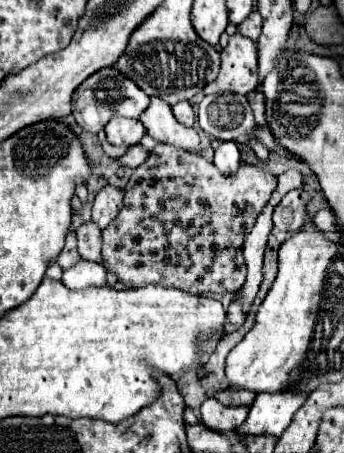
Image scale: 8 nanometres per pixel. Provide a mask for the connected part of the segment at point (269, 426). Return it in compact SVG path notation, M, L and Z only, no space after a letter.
M257 395L247 421L237 429L239 435L275 435L279 437L293 415L305 403L307 395Z

